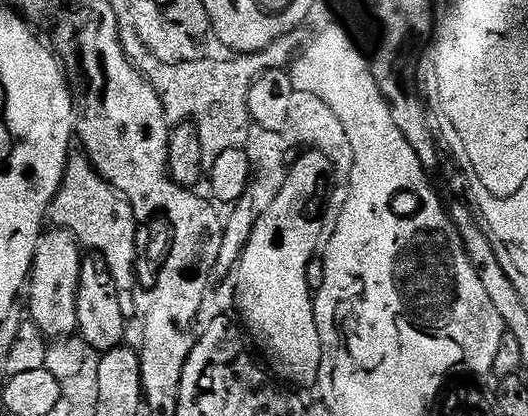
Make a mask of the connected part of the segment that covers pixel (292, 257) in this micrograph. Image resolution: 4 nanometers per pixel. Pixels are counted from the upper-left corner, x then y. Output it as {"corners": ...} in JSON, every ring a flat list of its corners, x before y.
{"corners":[[319,149,304,150,291,164,287,180,281,185,279,191,275,192,269,202,272,203,268,205,267,212,264,215,262,212,256,218,255,228,249,237,247,248,243,250,243,256,238,259,237,274,233,279,234,306,237,308,237,313,239,311,238,318,241,320,246,334,252,340,255,338,259,342,259,347,263,350,264,355,262,358,269,364,270,370,284,384,295,389,300,389,299,387,314,388,319,382,321,373,321,353,323,352,321,333,317,329,315,320,313,292,306,284,306,266,317,255,321,247,321,240,325,235,321,216,327,205,329,192,327,182,331,179,331,159,327,155,322,155,320,151]]}

